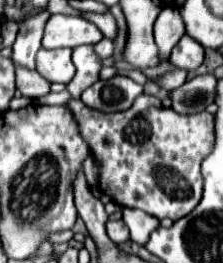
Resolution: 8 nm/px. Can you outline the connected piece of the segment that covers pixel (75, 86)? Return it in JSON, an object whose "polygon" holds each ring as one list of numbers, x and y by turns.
{"polygon":[[81,45,73,49,73,65,77,67,77,73,67,85,67,91,73,95,73,99,79,99,81,93,99,79,101,57,91,45]]}

